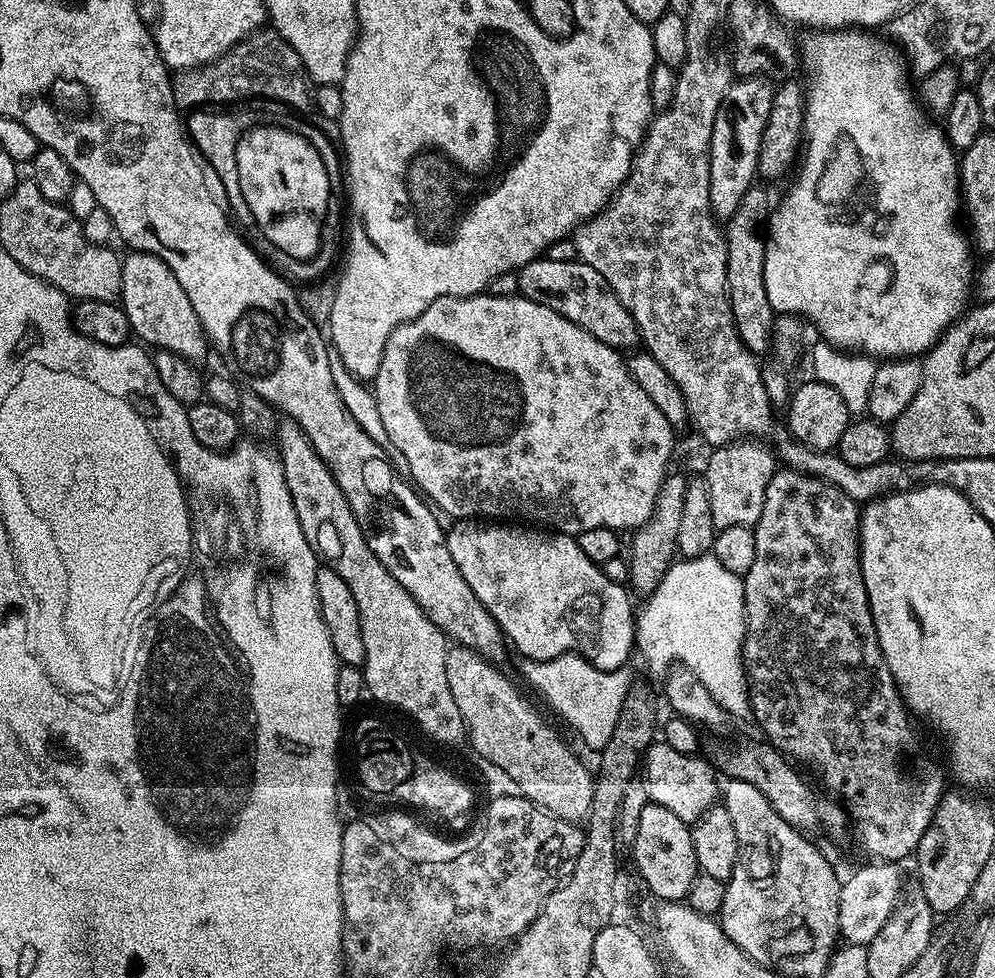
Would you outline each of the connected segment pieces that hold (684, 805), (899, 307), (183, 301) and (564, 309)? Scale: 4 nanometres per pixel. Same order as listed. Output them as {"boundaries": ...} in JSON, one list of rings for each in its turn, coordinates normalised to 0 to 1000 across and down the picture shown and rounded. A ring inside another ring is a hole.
{"boundaries":[[[[656,759],[645,773],[645,797],[649,800],[652,819],[669,824],[669,828],[681,832],[681,836],[693,845],[698,844],[704,833],[722,818],[721,786],[713,778],[712,782],[706,774],[704,771],[681,771],[681,767],[673,767],[673,763],[665,759]]],[[[816,31],[811,34],[808,45],[806,41],[806,65],[812,69],[812,84],[810,83],[810,104],[808,117],[808,132],[806,142],[806,163],[803,165],[804,177],[800,180],[800,189],[789,198],[784,204],[784,210],[775,214],[770,230],[770,268],[768,269],[768,279],[770,280],[770,305],[774,305],[774,313],[777,320],[795,321],[807,325],[813,332],[820,331],[820,335],[825,339],[827,347],[839,356],[846,356],[865,361],[877,366],[925,366],[932,361],[938,352],[944,349],[948,339],[957,334],[965,326],[970,318],[973,303],[975,307],[975,296],[979,290],[979,270],[977,274],[977,262],[979,263],[979,254],[975,248],[974,242],[965,237],[961,237],[961,220],[967,217],[967,197],[965,194],[965,173],[963,171],[963,160],[953,144],[948,130],[936,127],[938,124],[931,118],[930,111],[924,101],[919,100],[919,86],[915,81],[914,71],[911,69],[911,62],[907,56],[906,50],[899,44],[891,40],[883,41],[880,35],[872,31]]],[[[133,256],[128,260],[130,262],[126,261],[121,271],[123,288],[119,307],[131,329],[134,345],[154,357],[171,358],[183,362],[183,366],[201,370],[211,360],[209,346],[199,329],[199,321],[195,321],[195,313],[191,313],[191,305],[187,305],[187,297],[183,297],[171,272],[150,258]]],[[[550,264],[534,266],[528,274],[522,275],[521,292],[522,302],[553,313],[553,317],[561,317],[565,325],[573,325],[573,329],[585,333],[585,337],[597,342],[597,346],[609,350],[609,354],[635,358],[644,351],[643,338],[633,317],[625,313],[621,301],[617,301],[609,284],[605,284],[597,272],[588,270],[582,264],[573,268],[557,268]]]]}

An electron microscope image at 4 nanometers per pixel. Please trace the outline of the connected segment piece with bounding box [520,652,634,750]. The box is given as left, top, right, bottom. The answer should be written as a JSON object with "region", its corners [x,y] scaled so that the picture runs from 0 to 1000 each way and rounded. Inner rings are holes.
{"region":[[[577,667],[552,675],[527,675],[524,680],[524,689],[583,752],[583,757],[589,764],[602,767],[609,763],[609,759],[613,759],[613,751],[617,751],[617,742],[623,733],[627,716],[637,699],[630,691],[630,686],[606,687]]]}

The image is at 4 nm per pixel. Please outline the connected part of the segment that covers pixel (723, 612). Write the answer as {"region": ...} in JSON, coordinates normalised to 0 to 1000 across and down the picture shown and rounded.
{"region":[[[718,567],[703,569],[689,573],[686,571],[680,572],[672,581],[671,586],[665,591],[665,595],[661,595],[661,599],[656,605],[650,606],[647,618],[647,623],[642,623],[639,630],[639,657],[638,662],[641,664],[641,671],[651,678],[651,683],[656,687],[660,693],[666,692],[671,684],[676,682],[680,677],[688,679],[693,685],[697,685],[697,689],[702,689],[702,693],[710,701],[710,706],[714,706],[714,710],[718,714],[718,718],[722,718],[726,722],[726,726],[732,728],[733,733],[740,734],[740,732],[751,733],[755,729],[754,714],[752,713],[752,694],[748,691],[748,676],[746,674],[748,669],[748,594],[742,587],[734,587],[734,583],[730,583],[730,579],[726,579],[726,575],[722,575],[722,571]]]}

